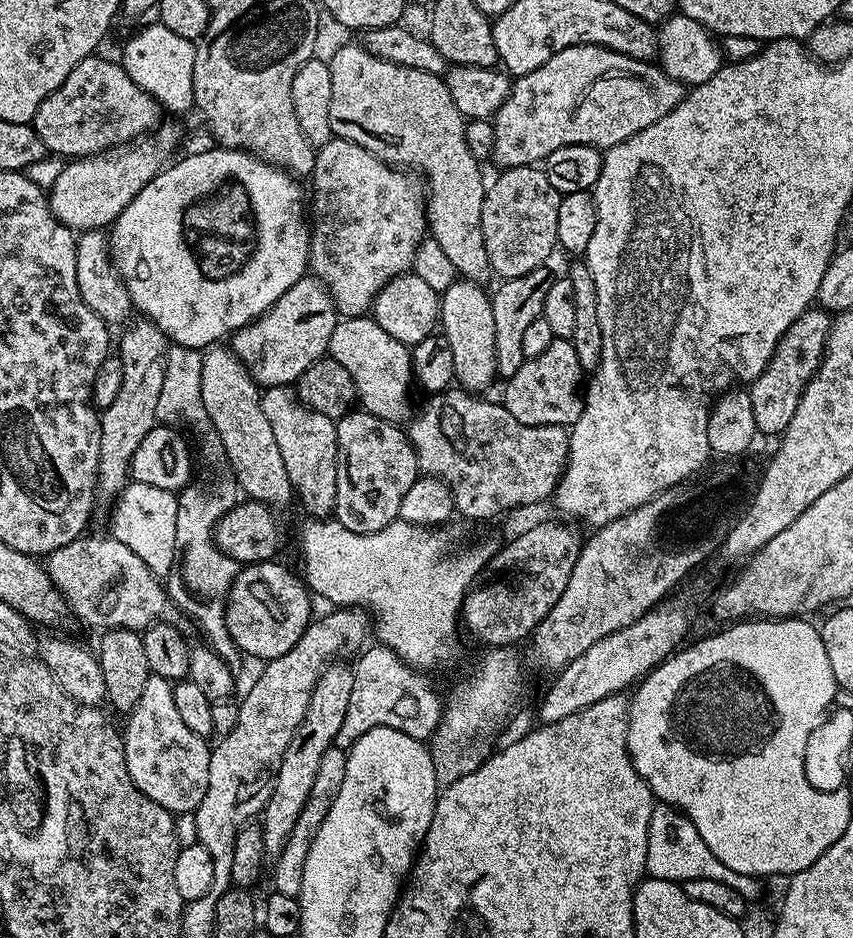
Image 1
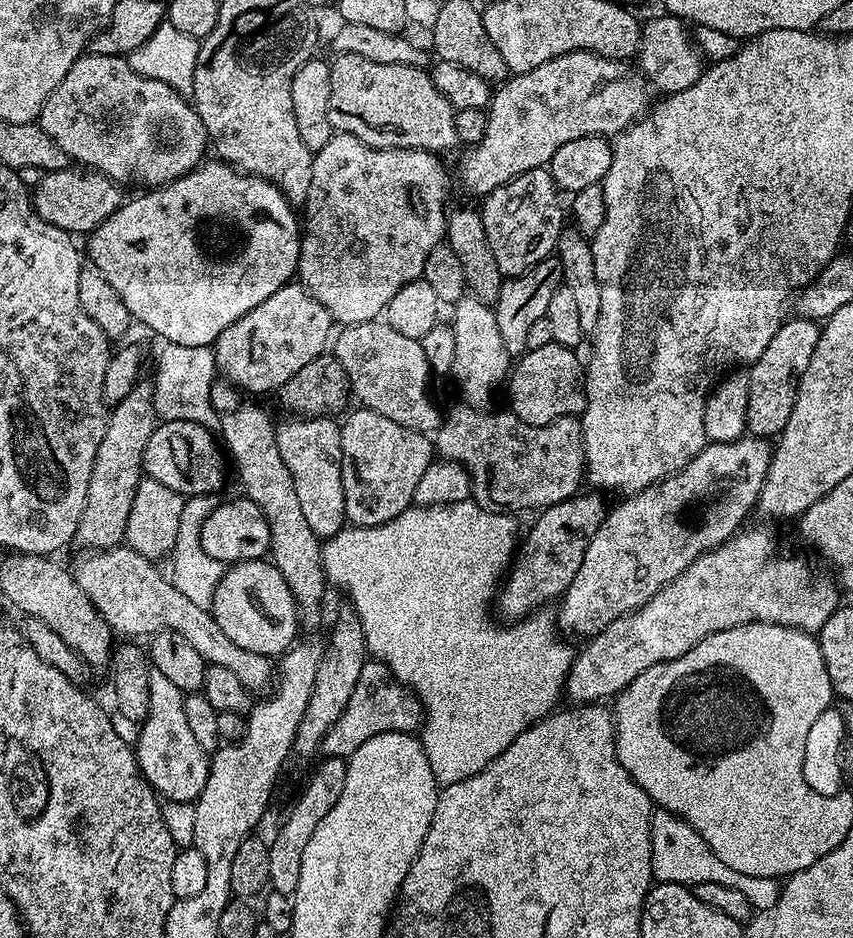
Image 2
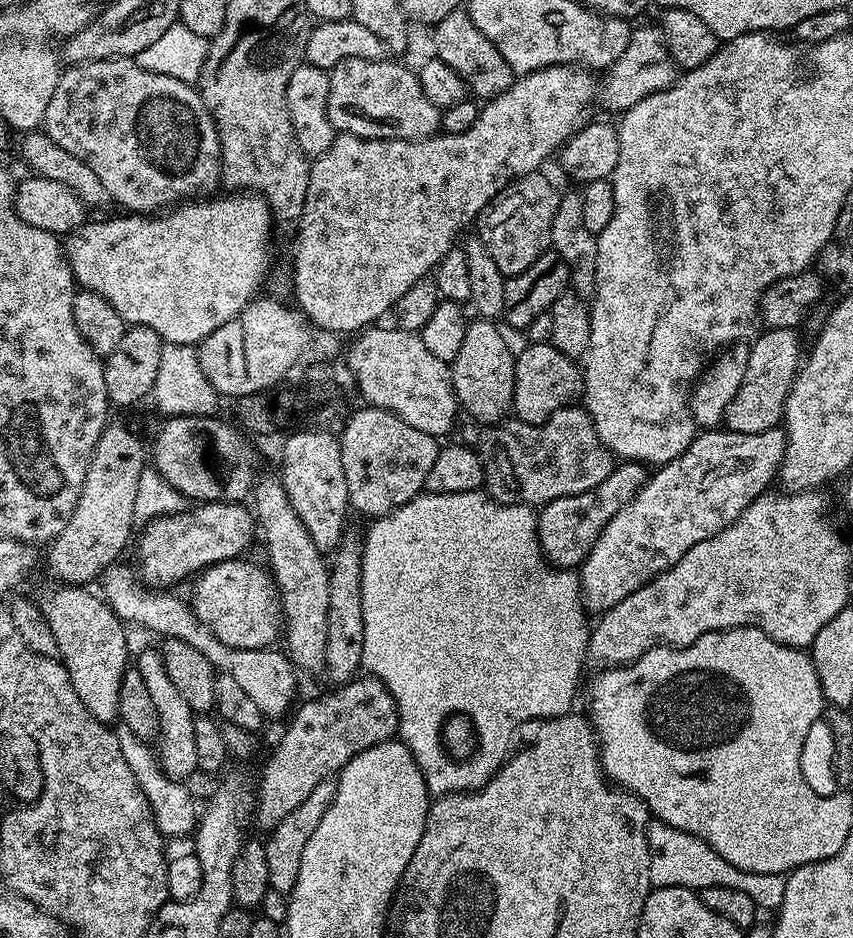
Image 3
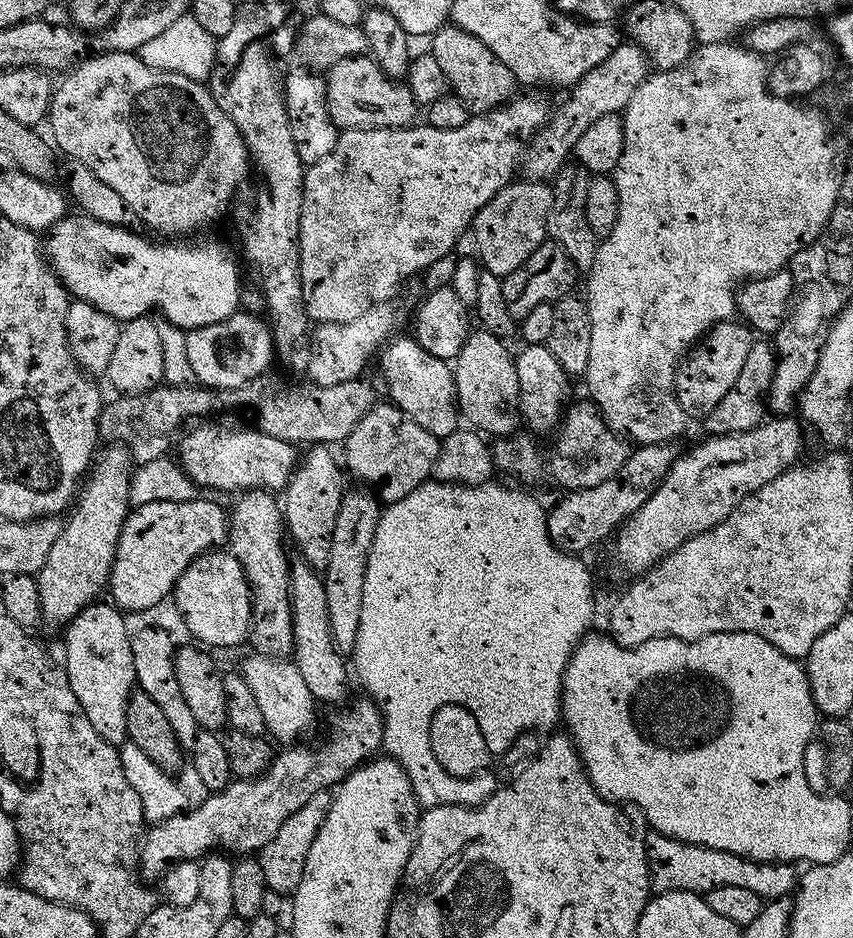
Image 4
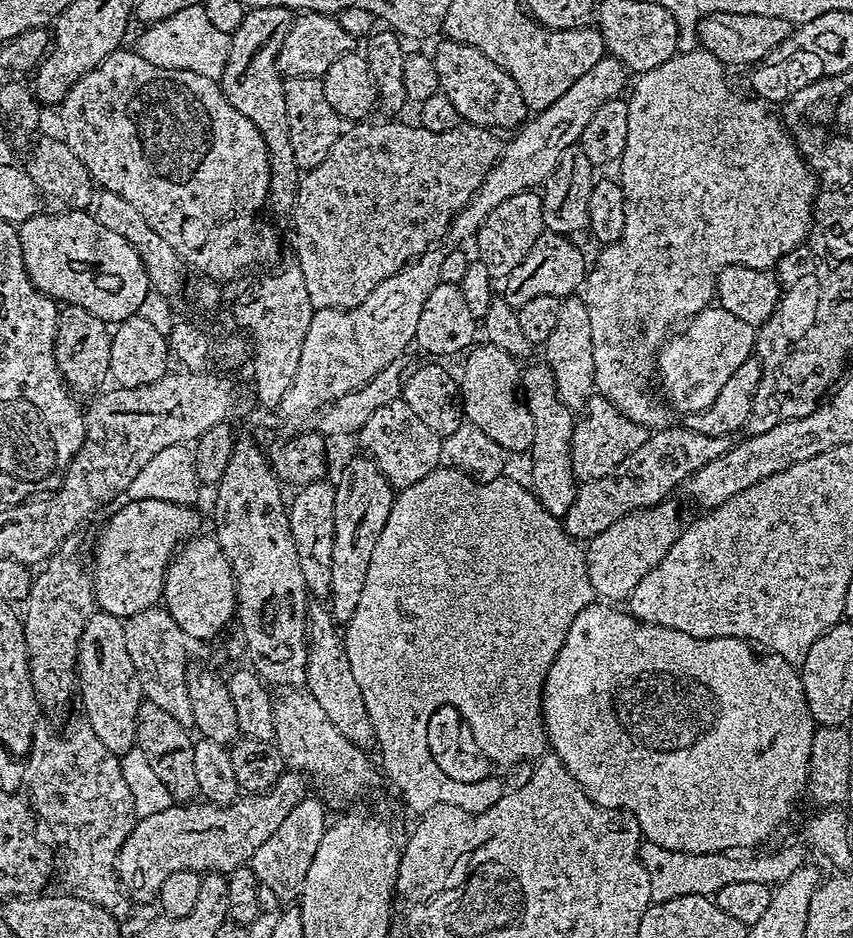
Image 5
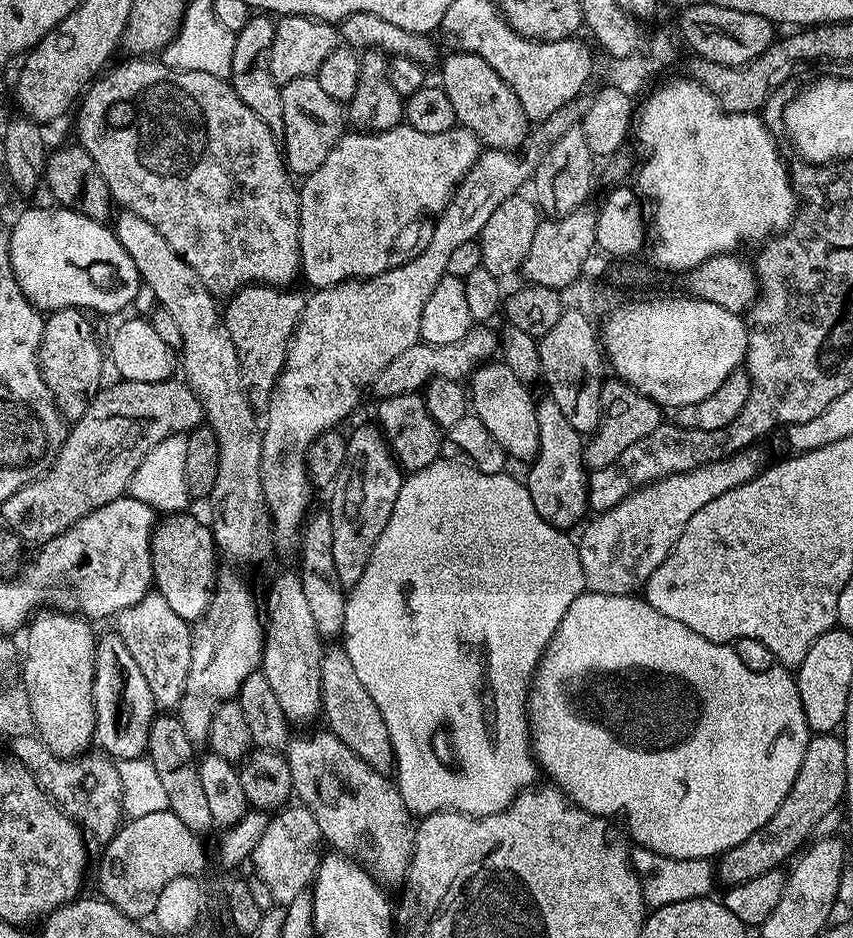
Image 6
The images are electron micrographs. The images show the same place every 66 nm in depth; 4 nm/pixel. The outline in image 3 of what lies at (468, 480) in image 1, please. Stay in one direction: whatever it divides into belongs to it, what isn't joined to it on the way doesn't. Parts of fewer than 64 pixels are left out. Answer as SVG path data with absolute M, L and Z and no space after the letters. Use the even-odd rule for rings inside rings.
M583 406L559 408L541 424L527 424L515 418L508 418L498 424L481 427L479 431L474 447L484 467L484 488L492 490L492 487L496 487L500 492L509 492L513 501L529 506L543 506L570 494L582 494L598 486L598 482L606 479L614 467L612 453L598 438L594 422L587 408Z

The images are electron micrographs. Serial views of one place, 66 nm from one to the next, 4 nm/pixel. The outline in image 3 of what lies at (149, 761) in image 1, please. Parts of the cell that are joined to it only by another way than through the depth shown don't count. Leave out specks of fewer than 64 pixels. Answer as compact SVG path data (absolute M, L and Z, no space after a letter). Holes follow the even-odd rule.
M159 651L144 652L140 657L135 657L134 667L140 671L146 681L146 690L154 701L158 710L160 735L158 737L158 761L161 770L172 780L187 781L187 776L197 775L198 772L198 746L194 743L194 722L196 716L192 708L186 706L186 698L174 690L174 682L166 674L166 666L162 662Z

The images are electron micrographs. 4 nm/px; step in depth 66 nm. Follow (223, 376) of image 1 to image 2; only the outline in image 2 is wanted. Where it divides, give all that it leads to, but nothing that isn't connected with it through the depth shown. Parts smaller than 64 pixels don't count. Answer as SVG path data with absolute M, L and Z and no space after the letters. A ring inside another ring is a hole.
M216 382L210 390L210 402L221 423L218 436L223 447L225 444L232 455L236 476L244 491L241 493L247 500L254 502L258 510L262 510L270 526L270 563L276 567L278 574L282 574L282 578L286 578L286 586L290 586L290 594L303 623L316 624L320 620L320 603L324 600L326 589L320 558L322 540L314 534L314 530L310 530L302 514L302 505L298 503L298 493L294 490L294 478L290 478L290 469L286 462L282 462L282 454L278 450L277 425L272 424L267 410L259 408L252 400L255 399L246 398L241 389L229 382Z

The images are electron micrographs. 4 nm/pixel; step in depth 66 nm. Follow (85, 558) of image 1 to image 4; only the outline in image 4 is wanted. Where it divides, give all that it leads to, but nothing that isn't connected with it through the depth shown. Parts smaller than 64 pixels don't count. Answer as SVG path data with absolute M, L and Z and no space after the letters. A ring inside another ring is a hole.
M251 655L245 658L244 665L239 665L238 671L246 686L250 686L258 706L262 709L267 735L273 741L281 740L281 745L284 746L292 746L303 741L300 739L303 738L304 732L310 731L312 723L316 720L318 702L310 694L310 690L304 687L302 674L289 659Z

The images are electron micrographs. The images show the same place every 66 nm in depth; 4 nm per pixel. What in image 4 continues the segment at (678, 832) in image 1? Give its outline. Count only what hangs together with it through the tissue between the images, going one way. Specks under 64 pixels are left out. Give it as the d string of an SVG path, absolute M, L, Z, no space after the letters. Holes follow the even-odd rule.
M654 831L645 835L644 844L648 848L648 878L653 893L707 894L718 886L742 886L742 890L750 890L767 902L785 899L798 884L798 868L792 862L761 864L758 860L747 860L746 857L733 852L723 852L697 844L683 844L680 840Z

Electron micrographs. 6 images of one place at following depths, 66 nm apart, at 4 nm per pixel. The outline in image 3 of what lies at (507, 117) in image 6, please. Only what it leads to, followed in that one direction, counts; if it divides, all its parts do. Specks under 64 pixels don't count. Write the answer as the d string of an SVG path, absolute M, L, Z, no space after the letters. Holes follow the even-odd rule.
M466 10L446 14L446 18L438 21L431 32L435 59L446 62L446 66L450 66L450 70L454 70L458 78L462 78L469 93L477 101L487 102L510 90L514 79L512 67L506 62L506 58L502 58L502 54L498 54L498 46L494 46L494 42L490 42L490 38L486 38L486 34L478 30L478 26L474 26Z

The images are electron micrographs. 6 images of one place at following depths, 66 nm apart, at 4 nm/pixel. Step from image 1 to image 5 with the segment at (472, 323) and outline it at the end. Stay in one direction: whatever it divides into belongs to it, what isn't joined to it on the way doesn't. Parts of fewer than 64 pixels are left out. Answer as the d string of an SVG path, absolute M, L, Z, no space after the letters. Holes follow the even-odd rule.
M487 342L477 343L463 360L464 373L459 373L458 383L465 421L494 438L505 453L527 453L534 442L534 417L524 404L520 387L521 365L507 350Z

